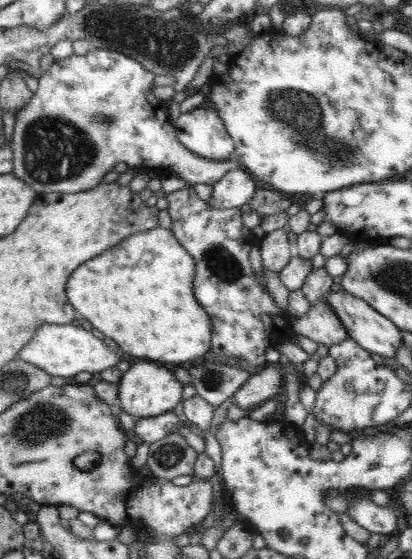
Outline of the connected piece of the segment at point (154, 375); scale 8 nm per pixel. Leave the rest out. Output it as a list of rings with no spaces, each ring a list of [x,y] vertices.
[[[137,363],[129,367],[122,373],[118,383],[118,399],[121,403],[121,409],[135,419],[147,419],[159,415],[173,412],[179,401],[181,401],[181,392],[183,384],[174,376],[173,367],[157,367],[153,363]]]

